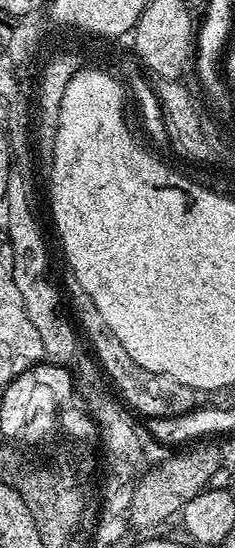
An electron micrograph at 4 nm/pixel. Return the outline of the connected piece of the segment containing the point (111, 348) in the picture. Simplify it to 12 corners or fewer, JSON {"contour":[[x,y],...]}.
{"contour":[[99,315],[87,325],[98,364],[144,418],[192,411],[199,393],[144,369]]}

